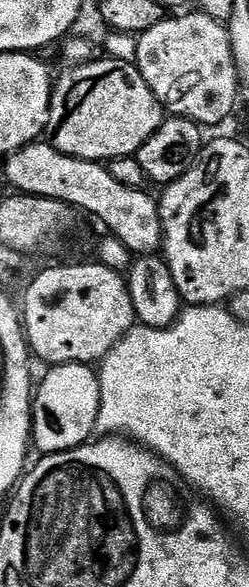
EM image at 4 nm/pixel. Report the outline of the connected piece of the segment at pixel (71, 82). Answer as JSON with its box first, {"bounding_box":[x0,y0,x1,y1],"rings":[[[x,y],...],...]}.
{"bounding_box":[49,57,166,163],"rings":[[[101,57],[74,64],[56,78],[49,104],[51,142],[59,151],[102,163],[132,157],[166,120],[163,102],[132,60]]]}

